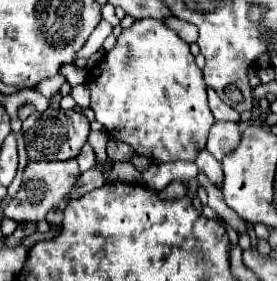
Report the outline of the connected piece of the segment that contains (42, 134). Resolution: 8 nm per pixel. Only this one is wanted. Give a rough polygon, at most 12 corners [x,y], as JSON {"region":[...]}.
{"region":[[46,110],[26,132],[28,158],[70,160],[90,122],[76,110]]}

